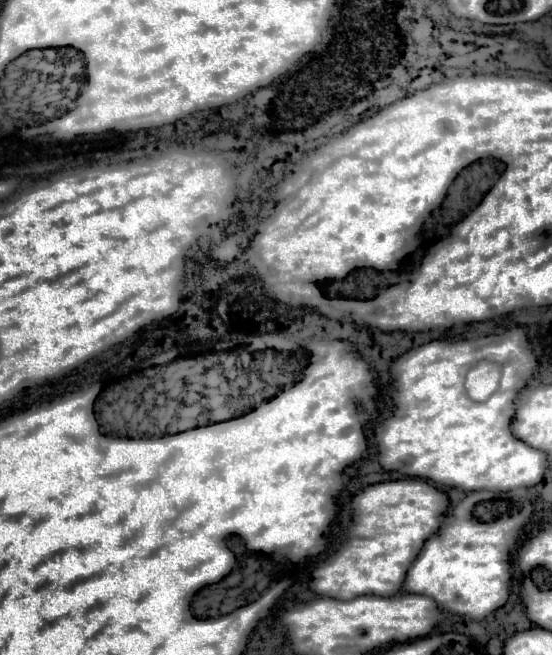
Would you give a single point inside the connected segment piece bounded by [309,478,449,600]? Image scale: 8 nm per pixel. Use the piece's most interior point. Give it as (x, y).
(391, 521)

